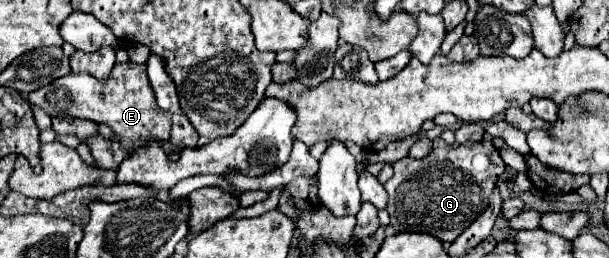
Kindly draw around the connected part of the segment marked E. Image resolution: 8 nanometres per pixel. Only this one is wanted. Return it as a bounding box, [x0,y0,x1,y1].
[27,64,171,152]

